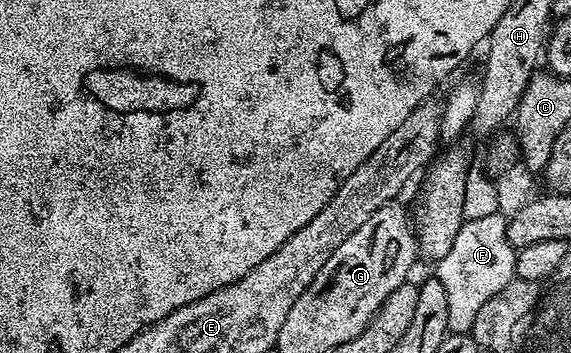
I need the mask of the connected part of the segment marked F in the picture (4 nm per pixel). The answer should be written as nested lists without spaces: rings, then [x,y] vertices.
[[[501,211],[482,218],[465,219],[450,252],[436,264],[436,277],[446,288],[448,328],[453,335],[471,331],[478,308],[515,279],[517,251],[508,242],[508,221]]]

